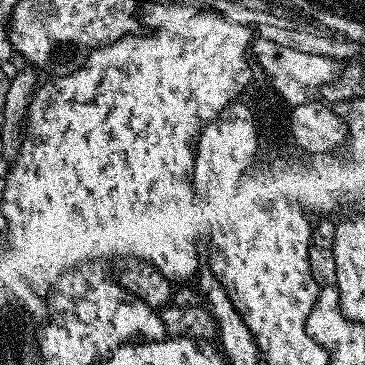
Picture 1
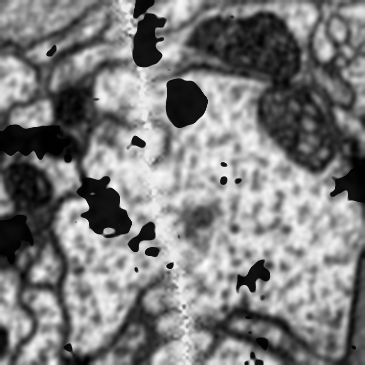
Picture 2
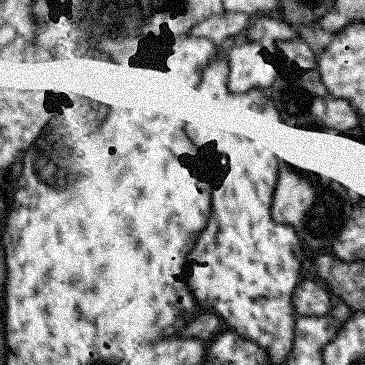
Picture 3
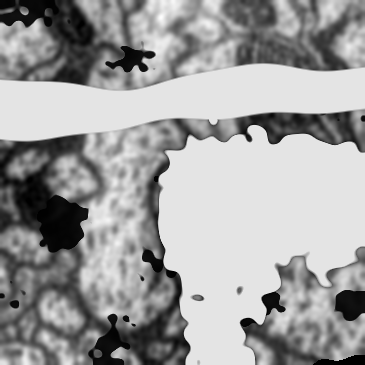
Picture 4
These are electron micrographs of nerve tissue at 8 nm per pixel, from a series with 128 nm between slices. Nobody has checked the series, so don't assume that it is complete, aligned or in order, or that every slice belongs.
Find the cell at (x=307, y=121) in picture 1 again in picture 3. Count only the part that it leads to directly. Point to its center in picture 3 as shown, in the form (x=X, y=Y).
(x=337, y=114)

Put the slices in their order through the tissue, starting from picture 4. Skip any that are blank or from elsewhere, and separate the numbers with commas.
4, 3, 2, 1

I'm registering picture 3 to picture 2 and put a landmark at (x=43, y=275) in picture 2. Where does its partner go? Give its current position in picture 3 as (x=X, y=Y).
(x=313, y=301)

